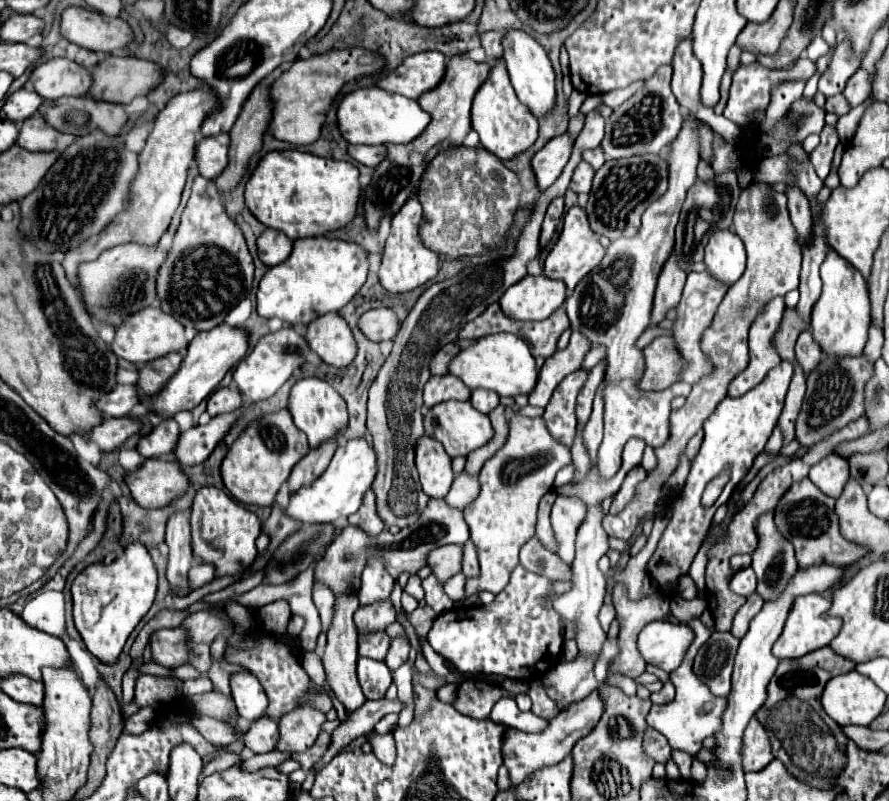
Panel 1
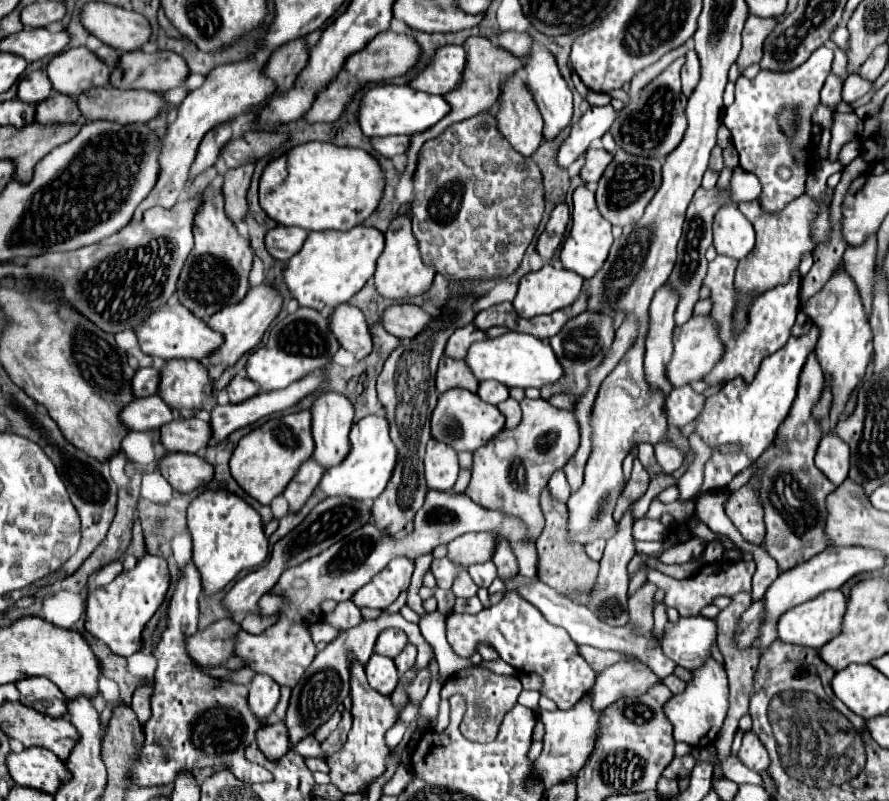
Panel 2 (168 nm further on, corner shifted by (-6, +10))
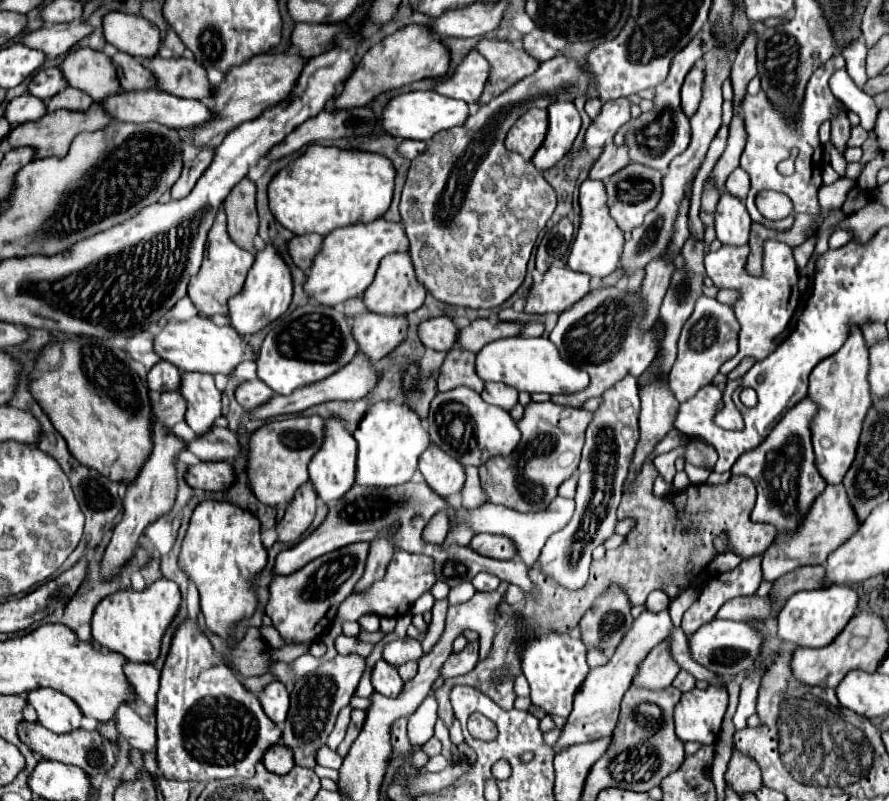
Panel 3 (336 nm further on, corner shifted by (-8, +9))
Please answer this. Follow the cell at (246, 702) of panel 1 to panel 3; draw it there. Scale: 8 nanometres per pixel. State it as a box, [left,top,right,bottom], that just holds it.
[260,681,290,723]

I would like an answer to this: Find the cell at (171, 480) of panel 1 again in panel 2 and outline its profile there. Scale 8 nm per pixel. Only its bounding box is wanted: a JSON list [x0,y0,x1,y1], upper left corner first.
[158,452,214,492]

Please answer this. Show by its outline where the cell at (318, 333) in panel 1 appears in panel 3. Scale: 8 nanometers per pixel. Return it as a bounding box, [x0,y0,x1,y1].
[352,313,408,361]

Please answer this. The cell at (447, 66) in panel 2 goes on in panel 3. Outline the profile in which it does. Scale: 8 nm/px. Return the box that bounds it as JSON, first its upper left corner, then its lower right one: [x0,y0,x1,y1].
[434,51,490,105]

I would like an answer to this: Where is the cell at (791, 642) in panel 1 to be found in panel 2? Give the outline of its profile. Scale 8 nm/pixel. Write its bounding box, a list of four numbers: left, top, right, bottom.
[778,590,846,648]

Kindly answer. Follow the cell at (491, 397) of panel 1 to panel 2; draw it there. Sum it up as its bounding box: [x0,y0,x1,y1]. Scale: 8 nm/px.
[478,380,508,404]

